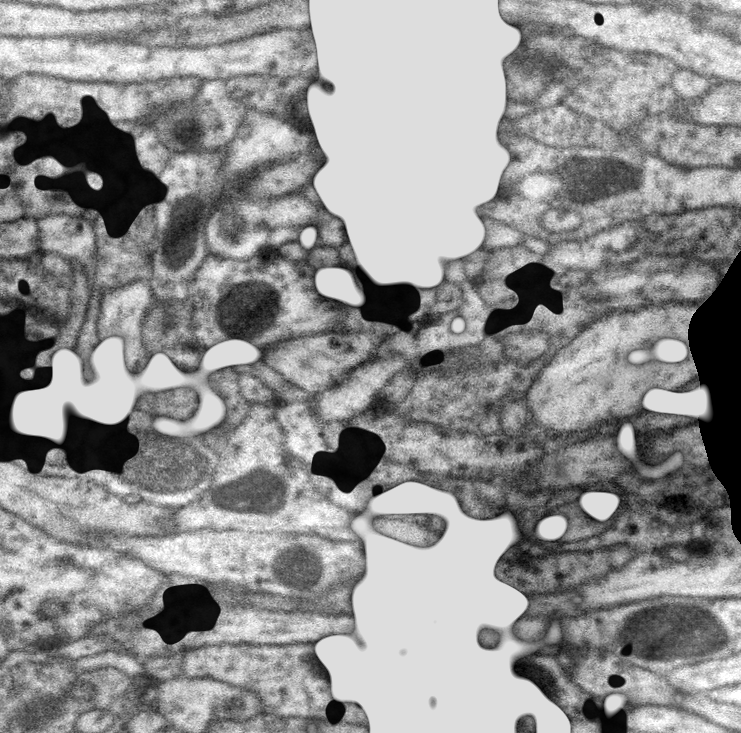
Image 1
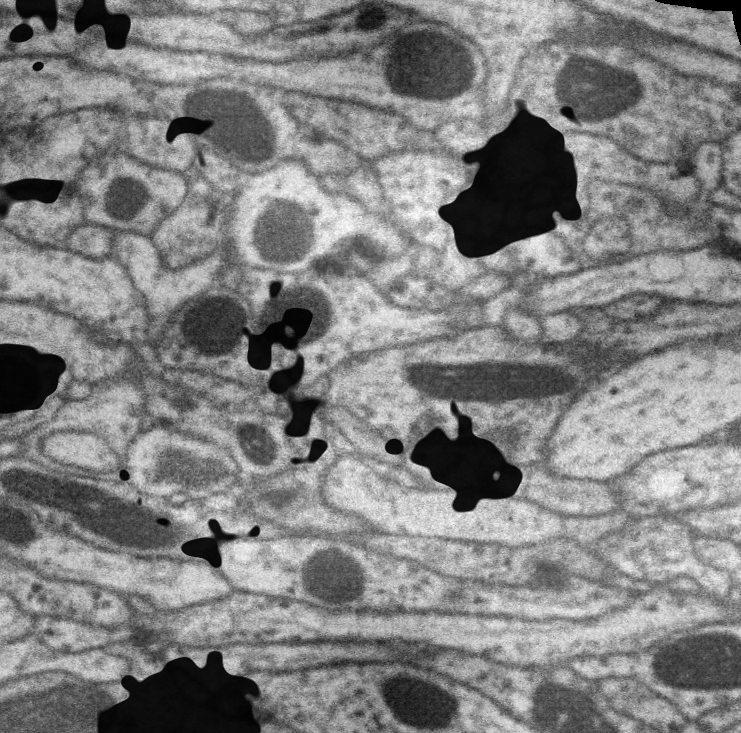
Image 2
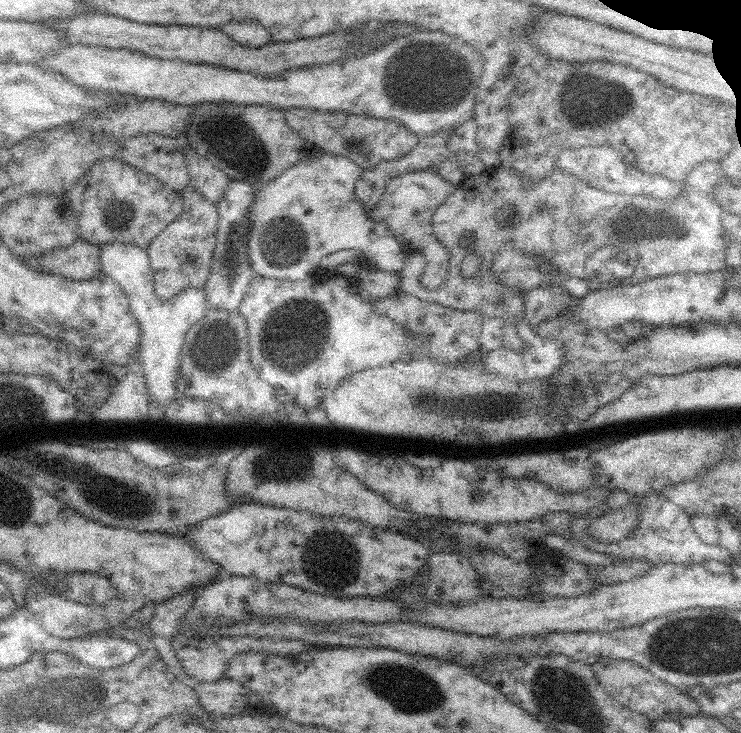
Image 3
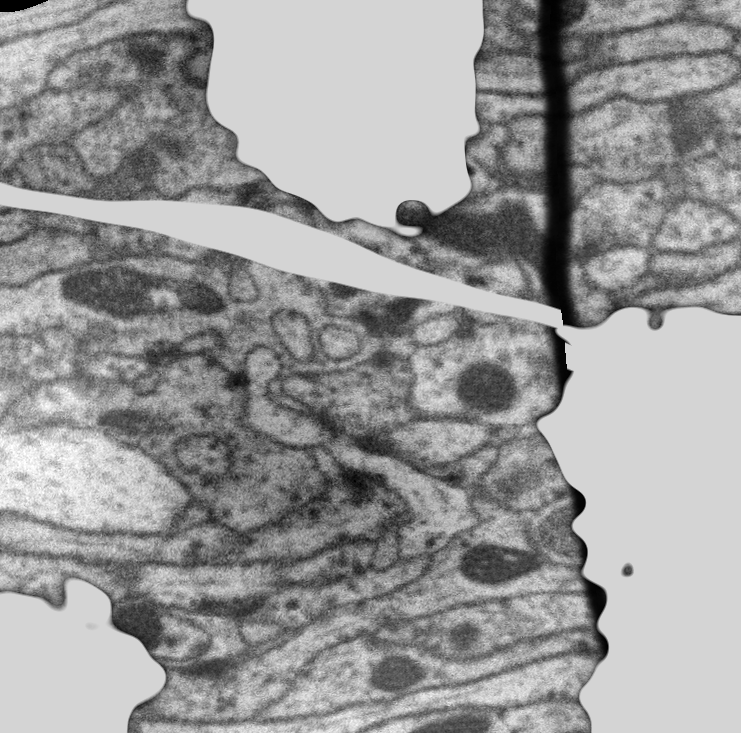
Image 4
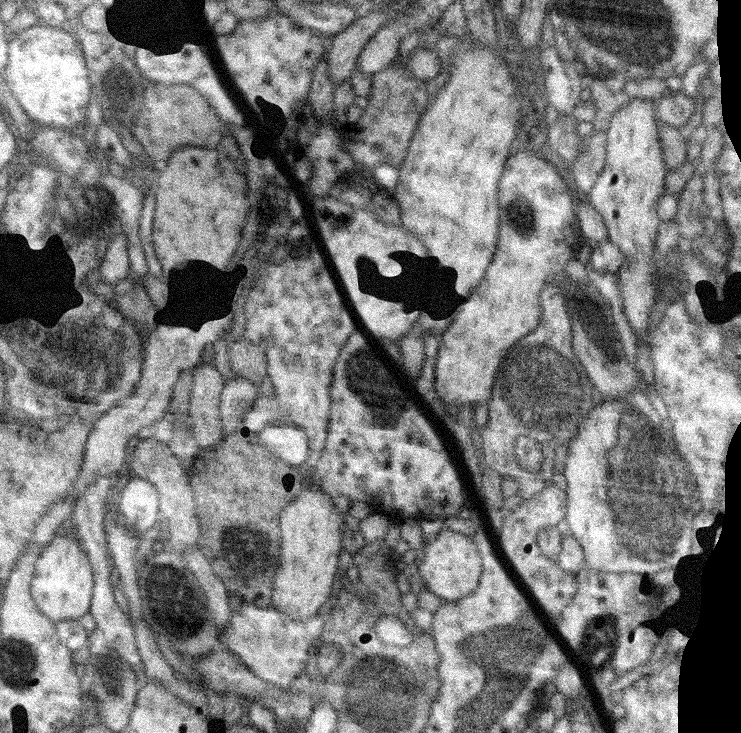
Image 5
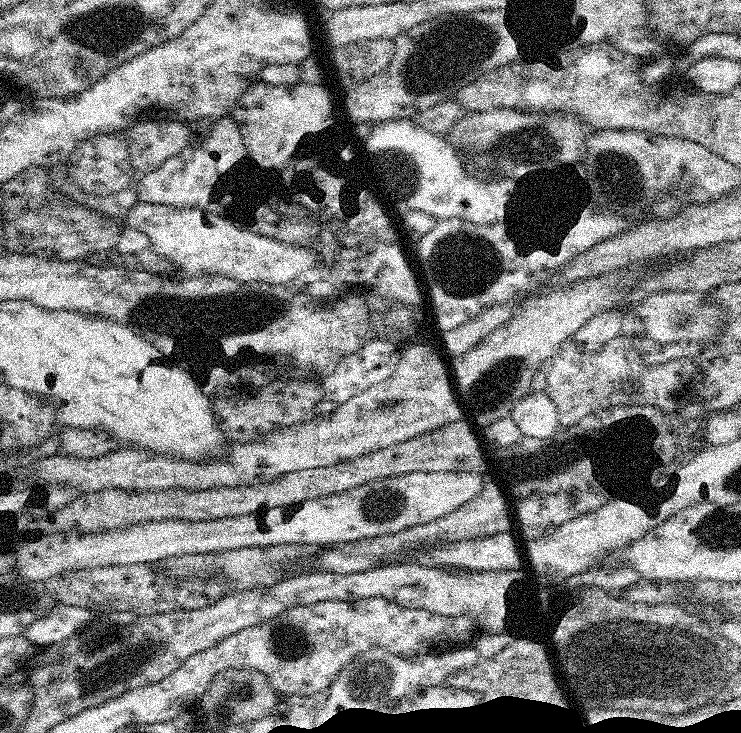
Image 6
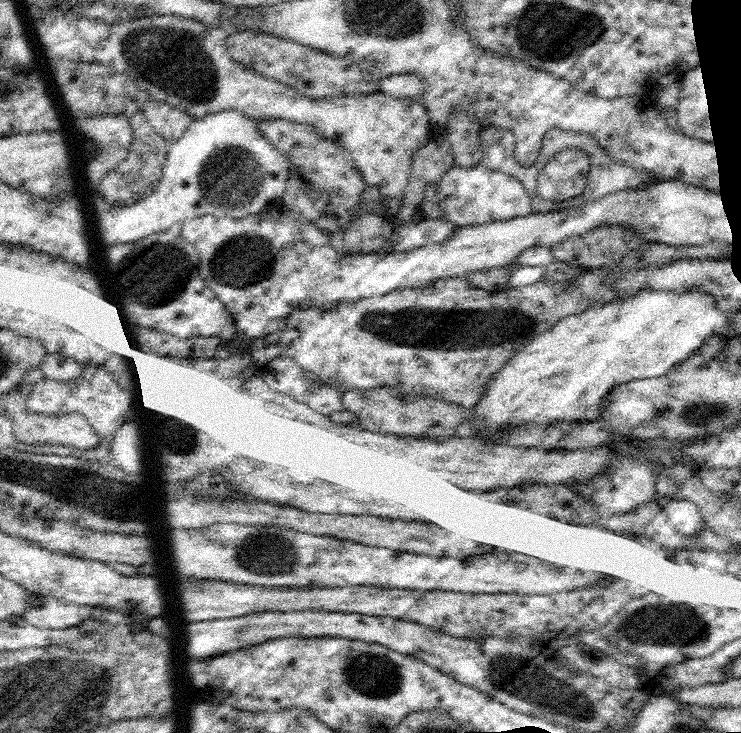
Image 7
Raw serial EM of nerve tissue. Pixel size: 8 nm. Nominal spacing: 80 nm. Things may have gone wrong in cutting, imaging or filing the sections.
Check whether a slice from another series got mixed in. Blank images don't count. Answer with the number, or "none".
5

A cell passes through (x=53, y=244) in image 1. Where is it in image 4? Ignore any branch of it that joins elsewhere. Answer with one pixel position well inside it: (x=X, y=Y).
(x=614, y=270)

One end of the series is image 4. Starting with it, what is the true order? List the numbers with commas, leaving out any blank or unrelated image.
4, 1, 3, 2, 7, 6

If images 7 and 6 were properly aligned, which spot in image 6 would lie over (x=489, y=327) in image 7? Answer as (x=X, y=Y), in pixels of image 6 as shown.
(x=176, y=317)

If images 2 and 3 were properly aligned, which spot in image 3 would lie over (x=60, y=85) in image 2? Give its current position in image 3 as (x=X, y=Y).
(x=60, y=95)

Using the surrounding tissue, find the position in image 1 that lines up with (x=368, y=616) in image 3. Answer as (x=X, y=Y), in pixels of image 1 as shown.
(x=338, y=613)

